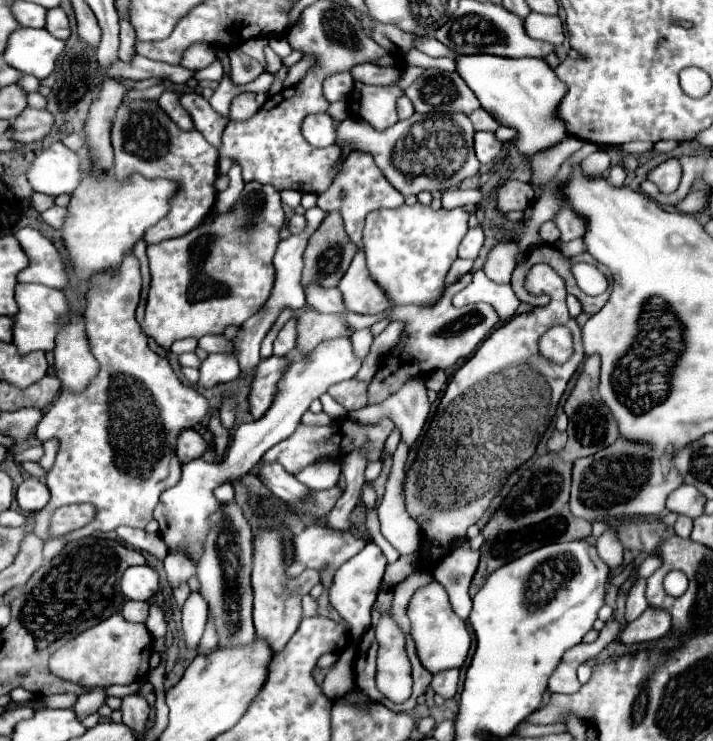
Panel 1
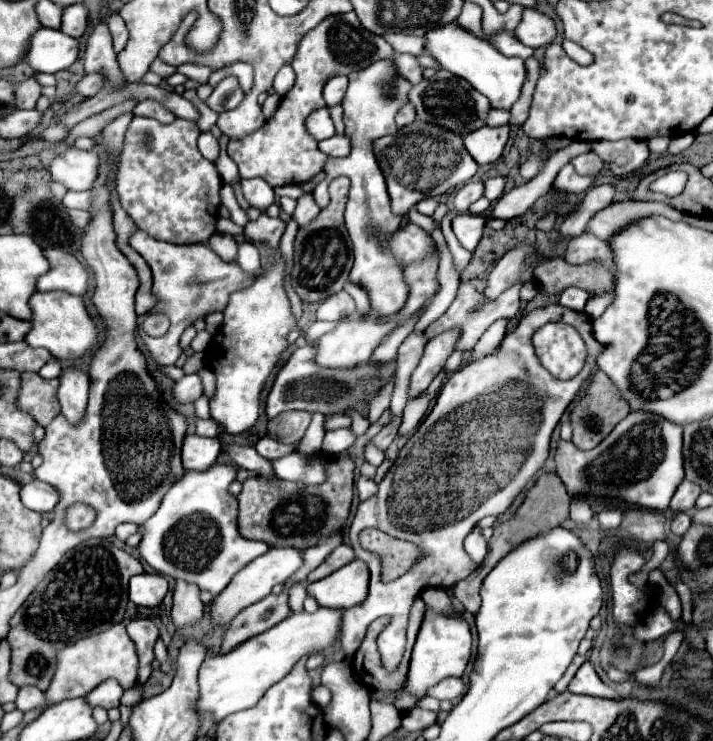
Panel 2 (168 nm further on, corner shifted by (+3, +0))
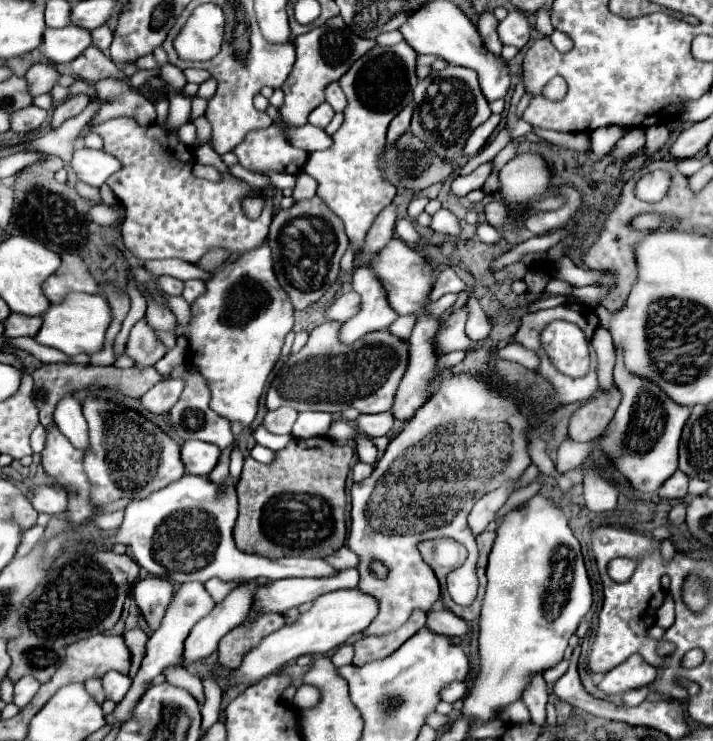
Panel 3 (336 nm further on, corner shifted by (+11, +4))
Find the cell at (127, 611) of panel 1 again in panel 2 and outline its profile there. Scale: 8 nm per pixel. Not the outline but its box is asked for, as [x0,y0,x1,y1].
[126,618,158,684]

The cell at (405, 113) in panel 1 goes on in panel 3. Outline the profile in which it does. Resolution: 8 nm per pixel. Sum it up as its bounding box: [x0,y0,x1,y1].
[388,106,412,142]

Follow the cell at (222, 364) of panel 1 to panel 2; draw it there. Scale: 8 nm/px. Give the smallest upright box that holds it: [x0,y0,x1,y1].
[172,374,202,404]

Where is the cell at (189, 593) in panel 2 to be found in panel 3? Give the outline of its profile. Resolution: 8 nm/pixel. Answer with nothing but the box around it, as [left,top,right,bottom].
[106,582,216,724]

